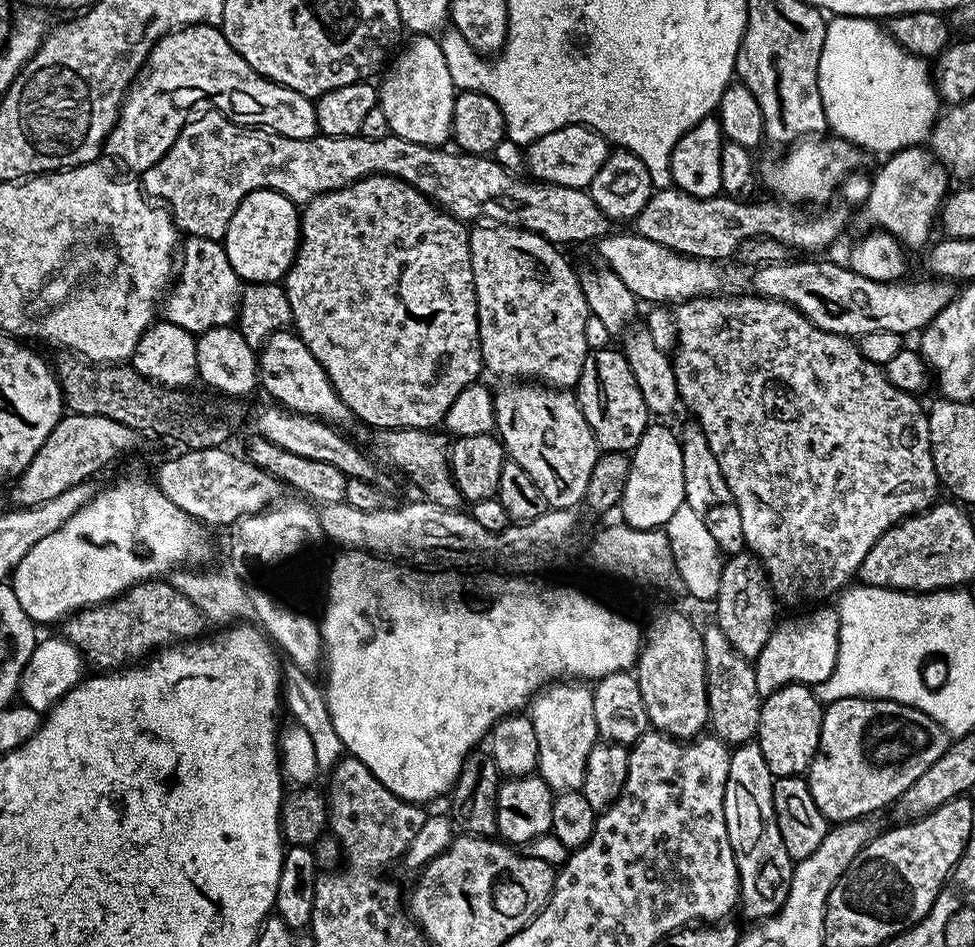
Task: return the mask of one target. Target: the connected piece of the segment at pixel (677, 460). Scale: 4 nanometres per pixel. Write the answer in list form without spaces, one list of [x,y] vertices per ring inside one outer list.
[[[652,422],[644,432],[644,437],[638,442],[638,446],[632,449],[630,459],[630,478],[626,478],[626,490],[621,496],[618,507],[623,523],[638,530],[650,530],[651,528],[663,529],[674,518],[674,510],[685,503],[683,490],[683,470],[682,470],[682,446],[680,437],[674,431],[667,428],[667,423]]]

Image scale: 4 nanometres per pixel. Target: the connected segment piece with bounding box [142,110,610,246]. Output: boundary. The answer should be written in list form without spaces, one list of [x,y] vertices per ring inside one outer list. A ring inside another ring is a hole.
[[[205,110],[189,120],[167,154],[142,173],[142,188],[153,201],[159,202],[172,213],[172,221],[181,233],[216,241],[223,241],[230,226],[230,218],[234,218],[234,210],[238,210],[240,203],[251,192],[269,188],[272,192],[290,198],[293,204],[303,206],[309,204],[321,192],[345,188],[367,176],[393,176],[404,180],[417,188],[423,196],[427,196],[433,204],[461,222],[480,222],[485,216],[488,219],[485,221],[493,225],[509,224],[511,228],[525,228],[557,246],[580,244],[583,240],[596,242],[609,235],[608,216],[598,210],[598,202],[594,202],[594,198],[585,189],[533,182],[528,178],[519,180],[520,176],[515,171],[504,169],[491,155],[469,156],[467,152],[447,150],[444,146],[420,145],[393,134],[386,138],[362,138],[358,134],[317,134],[305,140],[286,138],[277,132],[268,131],[267,128],[246,128],[243,124],[228,120],[220,112]]]

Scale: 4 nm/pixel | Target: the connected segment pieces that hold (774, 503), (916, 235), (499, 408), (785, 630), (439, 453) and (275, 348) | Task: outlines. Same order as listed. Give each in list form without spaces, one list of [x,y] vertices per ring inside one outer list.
[[[755,294],[728,295],[695,296],[693,300],[681,300],[675,305],[676,343],[672,369],[676,375],[679,403],[692,411],[691,419],[705,432],[710,450],[718,460],[722,477],[742,516],[747,551],[760,561],[779,603],[820,602],[823,596],[835,597],[849,583],[847,580],[859,573],[866,554],[870,554],[874,542],[878,542],[886,530],[895,528],[906,516],[927,512],[937,503],[938,477],[930,446],[928,414],[925,405],[920,405],[915,395],[896,389],[887,380],[885,369],[866,359],[851,339],[814,326],[797,308],[780,300],[769,300],[766,296]]]
[[[924,146],[902,148],[885,160],[888,161],[877,170],[876,176],[874,172],[871,177],[872,186],[862,205],[864,216],[858,217],[856,224],[861,230],[869,226],[876,230],[883,229],[909,249],[923,249],[933,239],[932,227],[937,227],[941,205],[950,192],[950,173],[942,161]]]
[[[508,382],[504,389],[499,393],[495,393],[495,400],[493,402],[493,409],[496,412],[495,431],[504,446],[507,459],[522,468],[533,479],[534,486],[538,486],[542,494],[545,496],[545,501],[553,509],[566,508],[569,510],[575,509],[583,501],[586,494],[586,485],[590,482],[590,470],[594,470],[594,462],[598,455],[598,445],[594,434],[590,430],[590,426],[586,422],[586,418],[580,409],[580,403],[577,402],[575,395],[571,391],[561,390],[551,386],[545,386],[539,382]]]
[[[816,606],[813,612],[808,612],[805,616],[796,616],[793,620],[788,620],[785,622],[777,623],[776,629],[772,631],[772,636],[766,642],[766,646],[762,646],[762,650],[760,651],[760,655],[756,657],[754,661],[754,667],[756,669],[756,681],[759,682],[762,686],[779,686],[782,684],[798,684],[804,681],[807,681],[808,676],[808,664],[807,660],[816,660],[816,677],[814,678],[815,683],[817,685],[822,682],[826,682],[826,678],[830,678],[830,674],[834,670],[834,666],[836,665],[836,659],[838,658],[838,642],[840,641],[840,614],[839,611],[835,607],[832,608],[820,608],[824,606]]]
[[[377,428],[371,434],[376,452],[388,464],[393,464],[404,476],[420,487],[419,495],[443,508],[459,509],[460,490],[455,484],[449,464],[450,440],[443,431],[432,428]]]
[[[295,331],[275,332],[263,348],[259,349],[258,384],[277,400],[273,400],[277,405],[283,406],[287,411],[314,416],[333,426],[342,426],[340,424],[353,419],[352,411],[337,396],[326,370],[322,370],[318,358],[314,358],[314,354],[306,350]]]

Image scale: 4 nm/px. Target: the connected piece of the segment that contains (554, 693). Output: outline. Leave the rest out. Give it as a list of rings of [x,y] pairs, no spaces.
[[[580,682],[553,683],[533,697],[528,714],[534,722],[534,732],[538,741],[537,773],[555,793],[579,791],[582,782],[585,780],[586,758],[589,757],[590,750],[599,741],[591,689]]]

